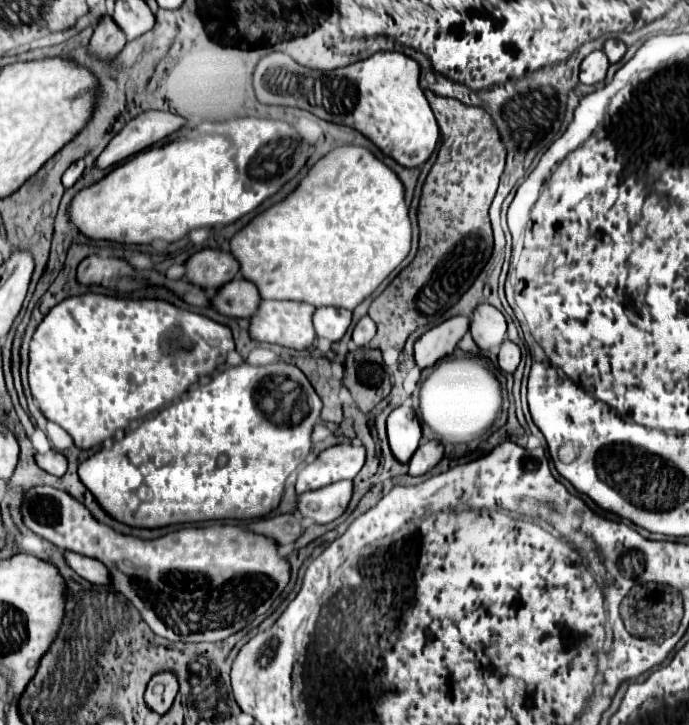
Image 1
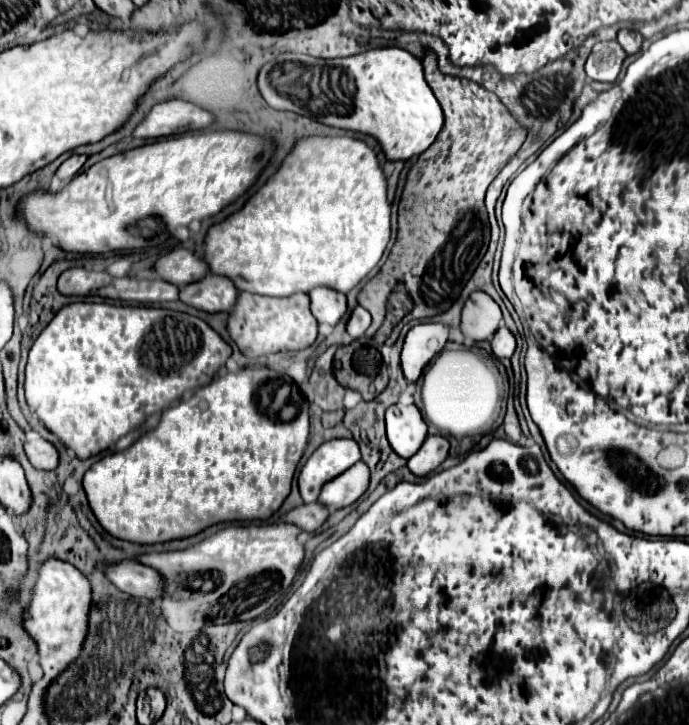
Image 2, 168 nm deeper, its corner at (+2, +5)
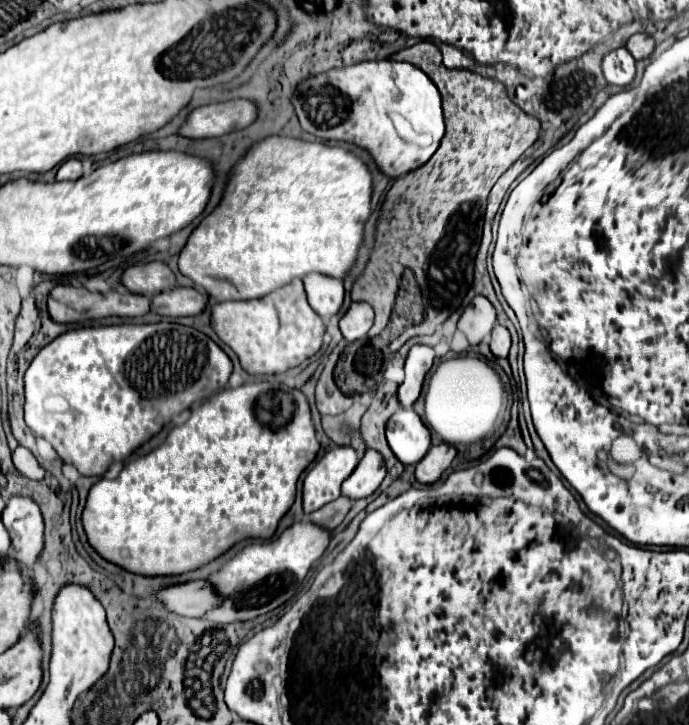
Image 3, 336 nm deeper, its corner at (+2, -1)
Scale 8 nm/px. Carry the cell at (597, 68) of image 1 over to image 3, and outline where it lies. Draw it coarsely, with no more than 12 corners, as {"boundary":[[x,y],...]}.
{"boundary":[[626,48],[602,58],[604,80],[628,86],[636,60]]}

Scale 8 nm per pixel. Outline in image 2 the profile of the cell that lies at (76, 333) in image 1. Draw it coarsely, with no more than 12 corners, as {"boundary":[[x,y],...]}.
{"boundary":[[76,302],[26,402],[86,460],[232,348],[200,318]]}

